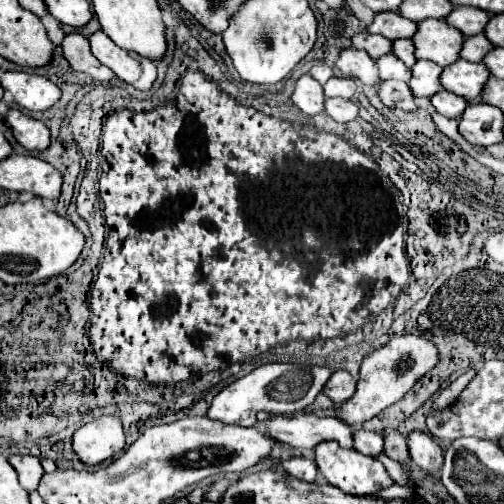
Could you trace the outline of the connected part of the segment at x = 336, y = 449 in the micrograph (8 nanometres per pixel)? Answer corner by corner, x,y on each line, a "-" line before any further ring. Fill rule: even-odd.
324,441
324,445
316,445
314,453
316,453
316,465
318,465
320,473
326,477
326,481
330,485
342,489
344,493
366,495
366,493
376,493
378,489
394,483
380,461
358,453
356,449
342,449
336,441

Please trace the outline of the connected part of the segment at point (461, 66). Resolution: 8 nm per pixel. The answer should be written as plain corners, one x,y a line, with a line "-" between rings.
464,59
454,61
454,65
448,65
442,75
440,75
440,83
446,91
452,91
460,97
464,97
466,101
476,101
482,93
484,83
488,81
490,73
482,63
470,63

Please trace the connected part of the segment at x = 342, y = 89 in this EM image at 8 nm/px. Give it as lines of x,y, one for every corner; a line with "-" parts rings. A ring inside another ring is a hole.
332,77
324,85
324,95
326,97
342,97
342,99
352,99
356,93
356,85
352,79
346,77

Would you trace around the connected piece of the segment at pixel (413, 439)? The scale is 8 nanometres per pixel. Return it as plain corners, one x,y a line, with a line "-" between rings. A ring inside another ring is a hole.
422,431
408,433
408,451
412,457
412,463
418,465
428,475
440,473
442,467
442,447
440,443

